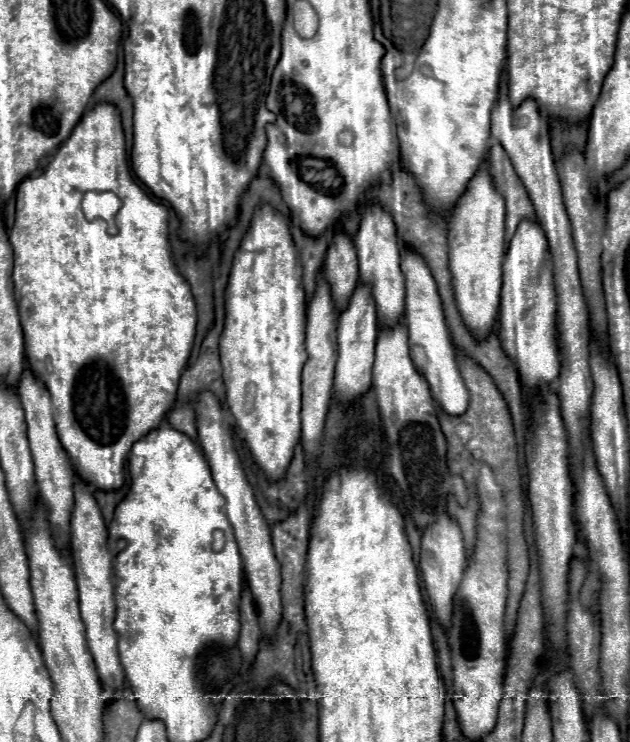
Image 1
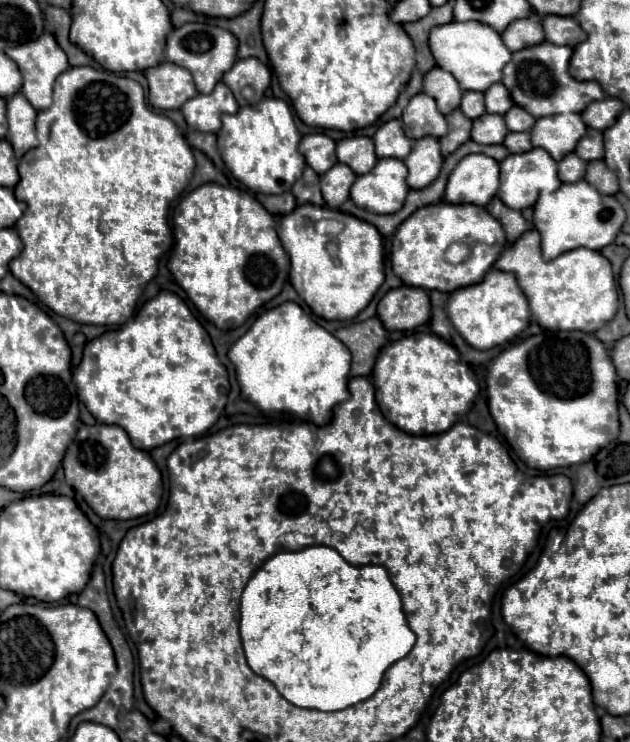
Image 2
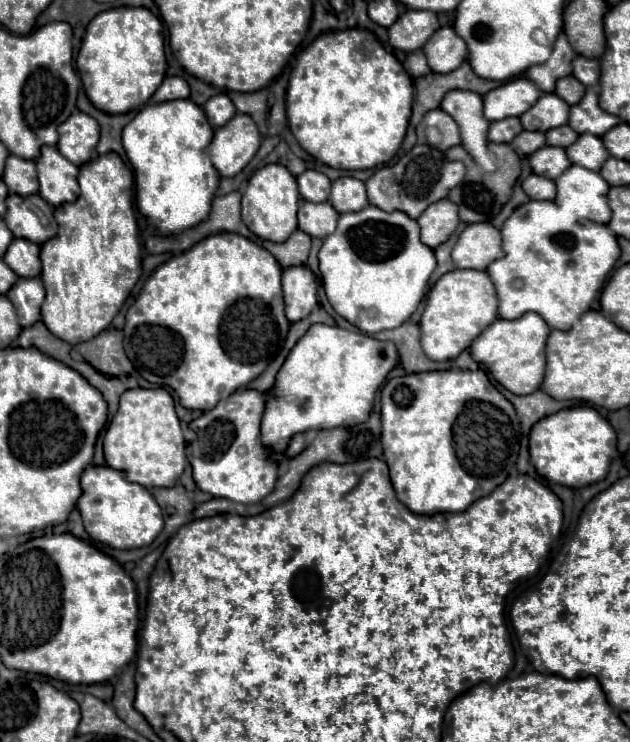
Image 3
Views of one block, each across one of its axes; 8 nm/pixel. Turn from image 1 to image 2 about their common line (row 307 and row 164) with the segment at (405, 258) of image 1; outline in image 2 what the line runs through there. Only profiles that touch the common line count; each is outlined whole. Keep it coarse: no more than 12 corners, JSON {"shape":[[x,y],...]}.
{"shape":[[416,140],[404,160],[408,186],[428,186],[442,168],[440,144]]}

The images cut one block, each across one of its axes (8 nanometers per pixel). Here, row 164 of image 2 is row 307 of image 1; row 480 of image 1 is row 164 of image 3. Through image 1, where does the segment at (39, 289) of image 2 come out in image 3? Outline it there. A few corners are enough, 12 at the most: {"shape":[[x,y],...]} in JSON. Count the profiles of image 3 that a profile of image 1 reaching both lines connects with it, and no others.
{"shape":[[80,166],[42,244],[42,322],[80,344],[140,278],[132,172]]}

